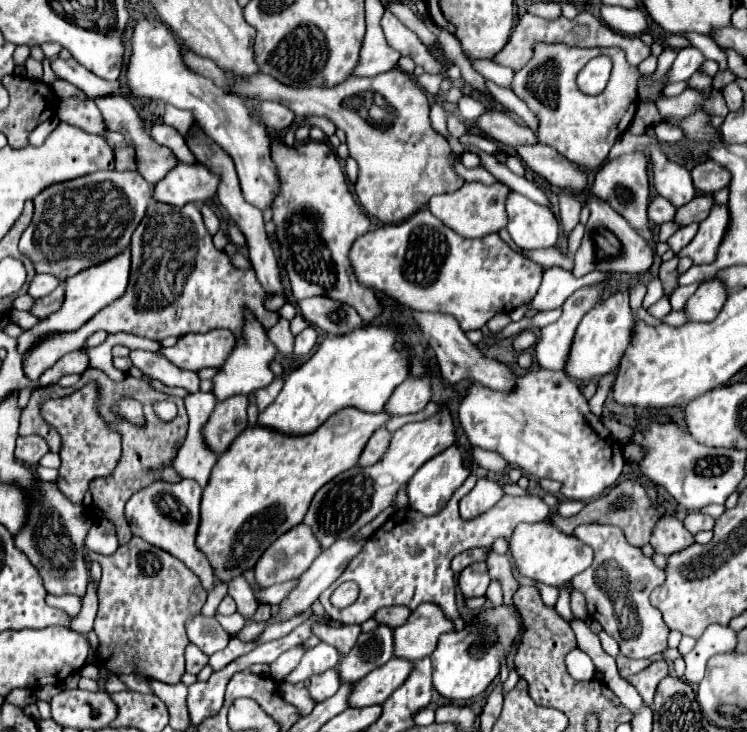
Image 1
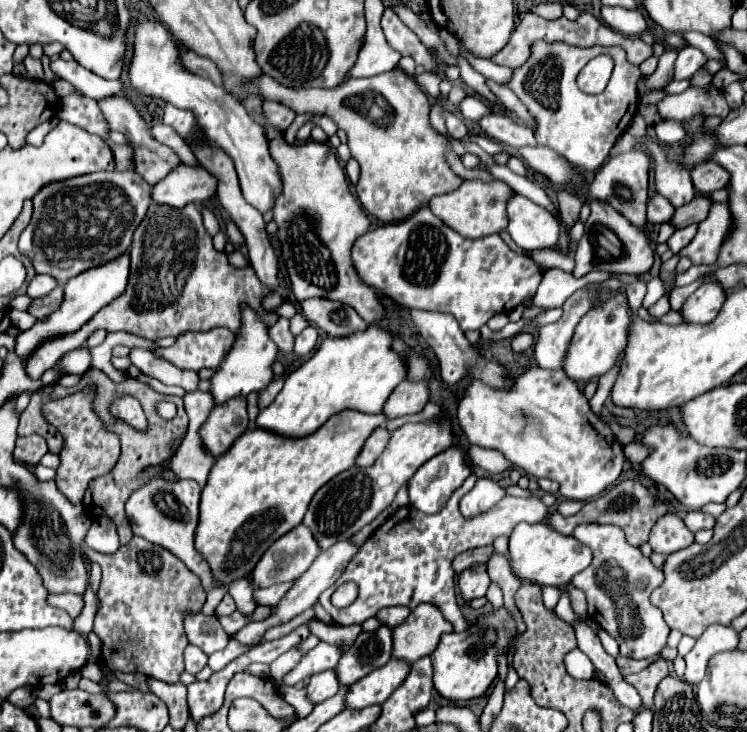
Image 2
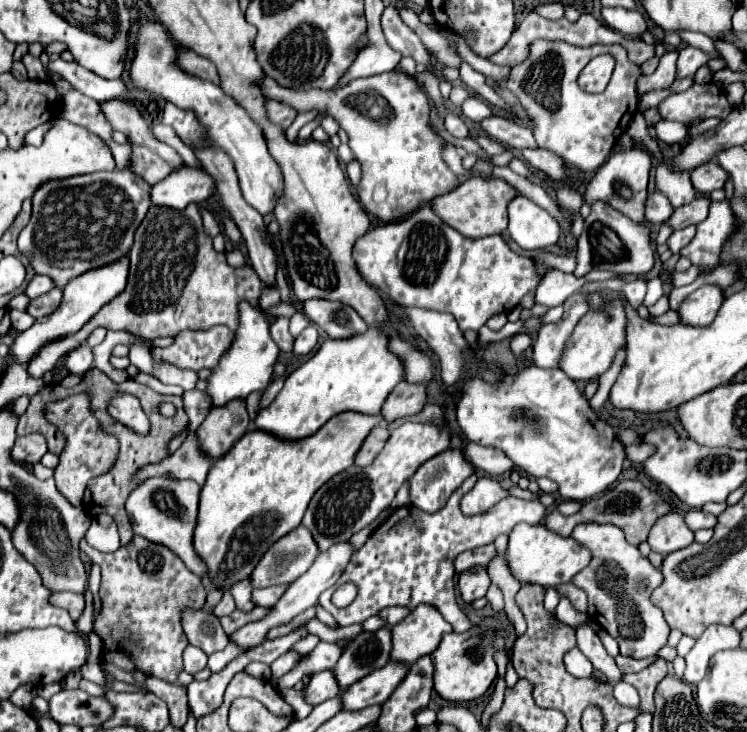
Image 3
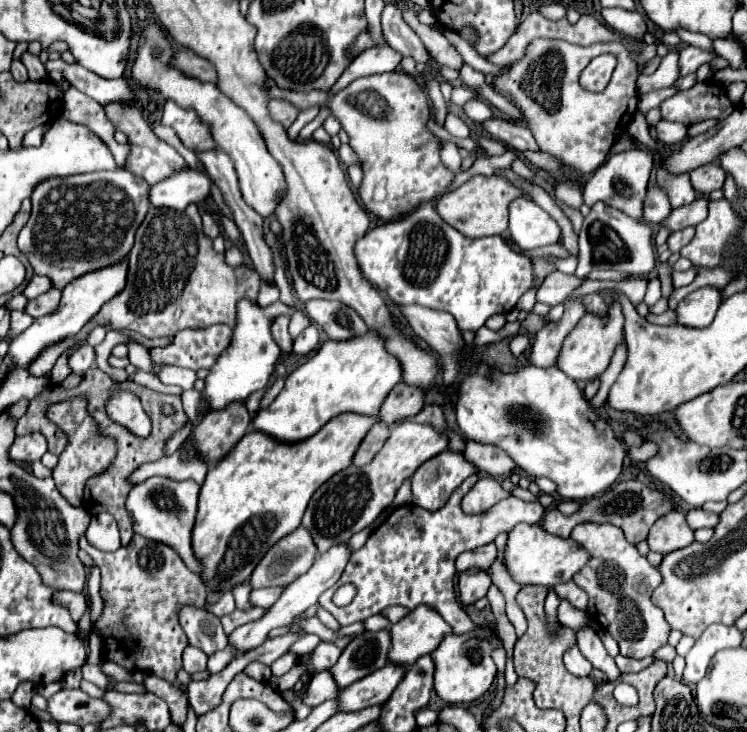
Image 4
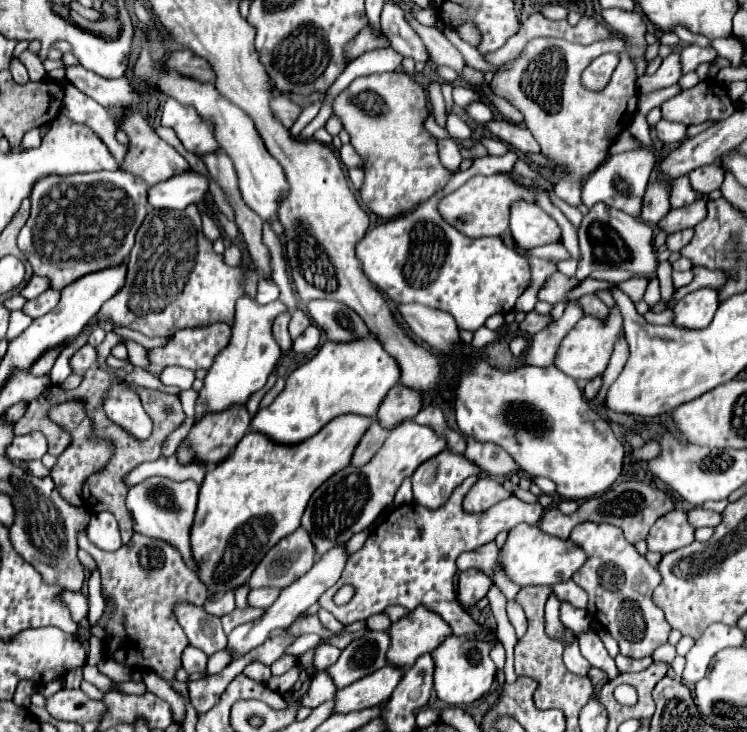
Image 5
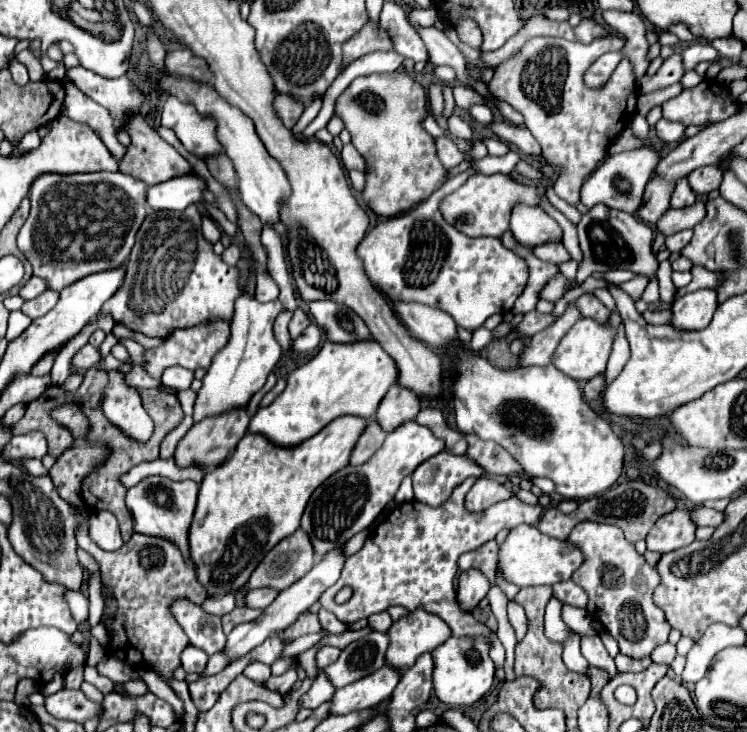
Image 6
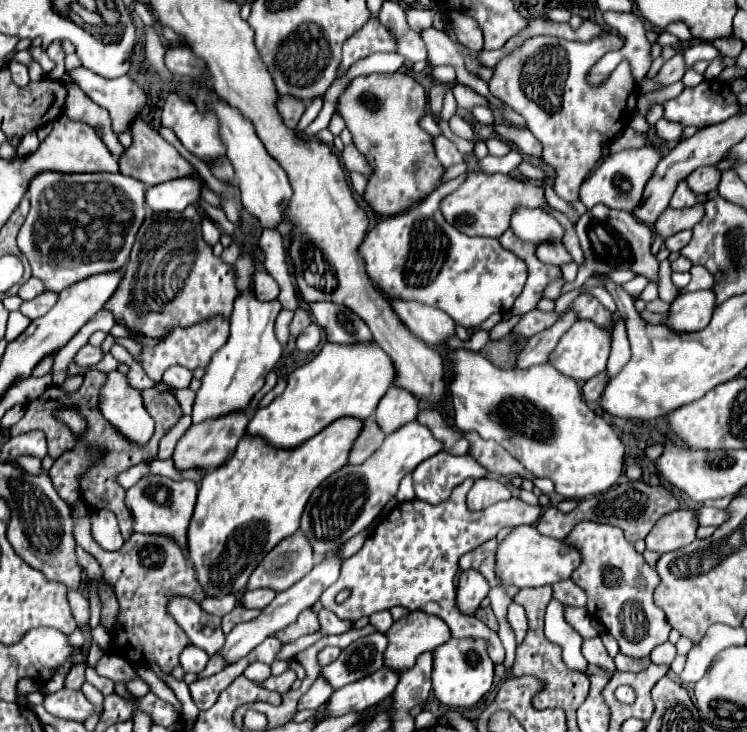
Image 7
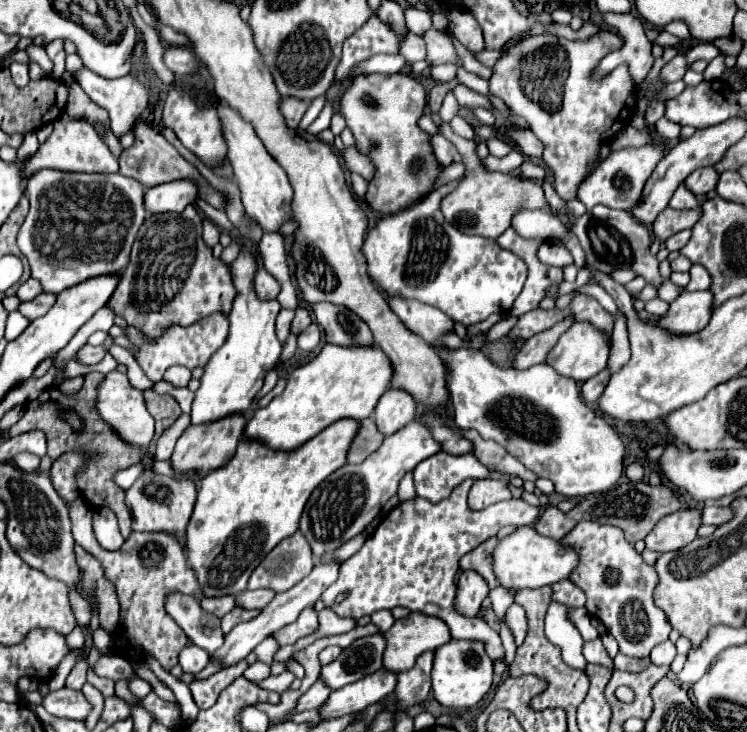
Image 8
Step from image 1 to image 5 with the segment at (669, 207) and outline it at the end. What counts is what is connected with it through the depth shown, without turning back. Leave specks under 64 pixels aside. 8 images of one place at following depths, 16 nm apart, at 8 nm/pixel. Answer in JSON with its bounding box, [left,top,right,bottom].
[640,178,670,224]

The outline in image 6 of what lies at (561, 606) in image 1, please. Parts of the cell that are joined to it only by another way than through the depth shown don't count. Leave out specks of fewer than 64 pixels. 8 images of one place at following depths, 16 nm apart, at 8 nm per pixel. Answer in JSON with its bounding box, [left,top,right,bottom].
[562,606,598,636]

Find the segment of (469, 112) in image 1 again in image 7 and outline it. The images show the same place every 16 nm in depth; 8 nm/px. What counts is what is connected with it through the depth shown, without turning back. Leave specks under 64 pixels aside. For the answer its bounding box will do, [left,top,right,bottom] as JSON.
[472,106,494,126]

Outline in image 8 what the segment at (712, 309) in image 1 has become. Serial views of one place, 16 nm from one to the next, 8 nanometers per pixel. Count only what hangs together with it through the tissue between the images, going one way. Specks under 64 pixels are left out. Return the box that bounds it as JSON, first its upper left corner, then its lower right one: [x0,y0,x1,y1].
[644,290,712,336]

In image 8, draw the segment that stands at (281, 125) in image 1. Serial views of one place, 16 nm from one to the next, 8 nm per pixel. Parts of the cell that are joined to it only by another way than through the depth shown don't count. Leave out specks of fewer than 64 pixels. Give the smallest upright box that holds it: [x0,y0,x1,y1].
[280,98,308,128]

